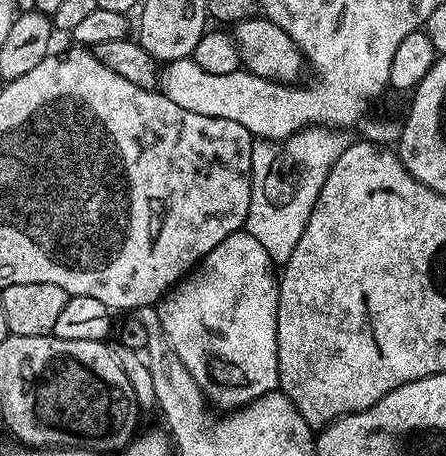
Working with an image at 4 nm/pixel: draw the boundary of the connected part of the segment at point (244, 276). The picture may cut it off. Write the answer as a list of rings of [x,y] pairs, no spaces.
[[[240,230],[229,238],[225,238],[225,242],[221,242],[221,246],[217,246],[217,250],[213,250],[203,259],[194,274],[188,275],[186,279],[176,284],[162,297],[157,308],[161,327],[165,330],[165,336],[177,357],[181,358],[186,370],[189,370],[189,374],[197,381],[220,384],[223,388],[252,388],[255,394],[273,392],[279,388],[279,284],[277,283],[277,268],[275,272],[274,267],[276,268],[276,265],[265,250],[265,246],[261,246],[261,242],[257,242],[257,238],[253,238],[250,232]]]

